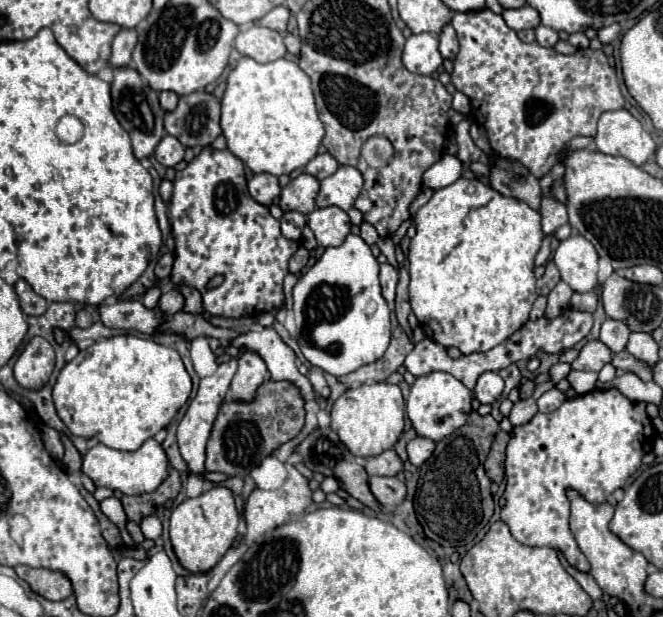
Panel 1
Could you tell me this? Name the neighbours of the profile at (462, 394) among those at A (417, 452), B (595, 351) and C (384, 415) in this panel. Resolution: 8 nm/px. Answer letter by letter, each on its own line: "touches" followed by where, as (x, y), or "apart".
A: touches (426, 437)
B: apart
C: touches (405, 411)

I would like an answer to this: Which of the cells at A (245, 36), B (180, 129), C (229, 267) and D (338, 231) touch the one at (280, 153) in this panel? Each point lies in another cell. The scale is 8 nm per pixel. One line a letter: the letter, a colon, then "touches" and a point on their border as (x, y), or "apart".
A: touches (266, 62)
B: touches (220, 117)
C: touches (238, 158)
D: apart

